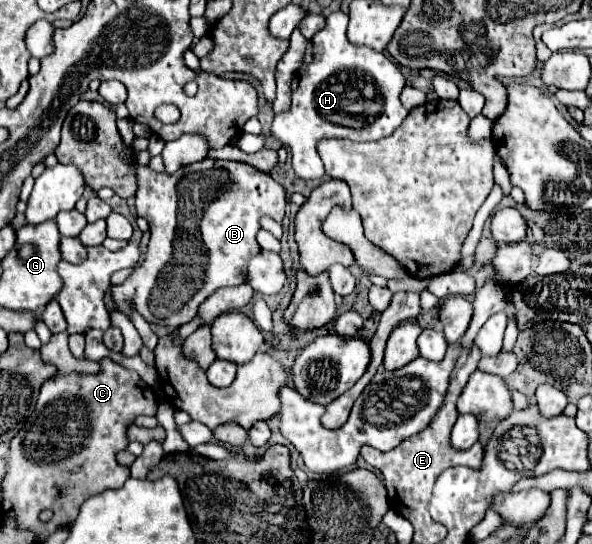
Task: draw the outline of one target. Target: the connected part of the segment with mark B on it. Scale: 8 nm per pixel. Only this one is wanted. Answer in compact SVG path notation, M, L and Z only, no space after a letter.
M203 159L199 163L191 163L189 167L181 167L177 173L173 175L167 175L167 173L157 173L157 171L151 171L149 167L143 167L143 165L129 165L135 175L137 175L137 193L135 193L135 205L137 205L137 215L147 219L149 221L149 227L151 227L151 241L147 245L147 253L145 253L145 261L141 263L141 267L135 267L135 271L131 273L131 277L123 283L123 285L117 285L113 287L113 297L115 301L119 303L119 307L127 313L127 301L131 301L135 305L135 309L149 321L149 323L157 323L157 325L171 325L171 327L181 327L185 323L189 323L195 313L197 313L197 307L211 295L215 293L217 289L221 287L235 287L235 285L243 285L247 281L247 265L249 265L249 259L261 251L259 243L255 241L255 235L257 231L261 229L259 227L259 219L261 217L271 217L275 221L283 221L283 215L285 215L285 203L287 203L287 197L285 197L285 189L273 181L271 177L267 177L265 173L257 171L255 167L247 165L247 163L239 163L239 161L221 161L221 159Z

